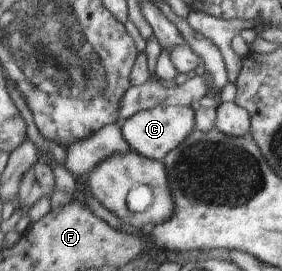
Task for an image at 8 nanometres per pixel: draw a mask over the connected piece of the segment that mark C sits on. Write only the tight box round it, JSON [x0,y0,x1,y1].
[120,105,195,161]

